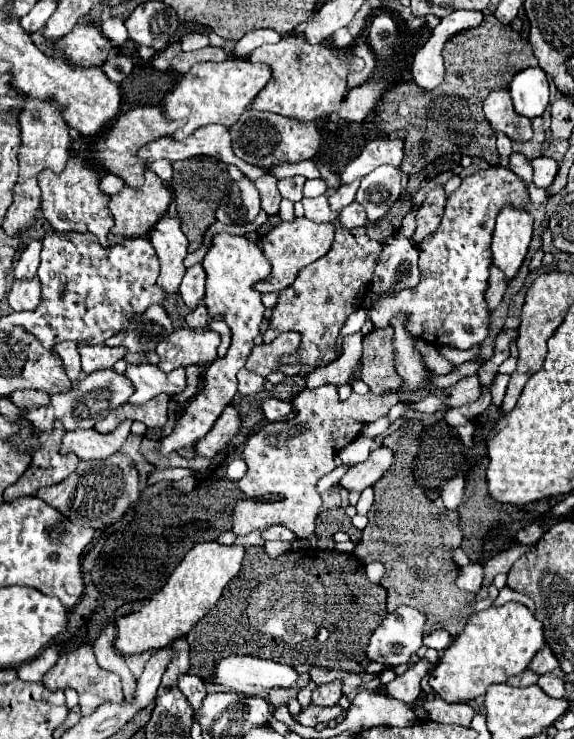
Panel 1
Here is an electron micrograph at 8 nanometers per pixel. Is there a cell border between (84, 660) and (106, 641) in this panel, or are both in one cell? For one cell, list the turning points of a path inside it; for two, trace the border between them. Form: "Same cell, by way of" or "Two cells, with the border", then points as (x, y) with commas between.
Two cells, with the border (93, 646), (94, 654), (97, 663), (99, 664), (99, 667), (107, 669), (107, 671), (112, 671), (121, 678), (122, 690), (125, 697)

